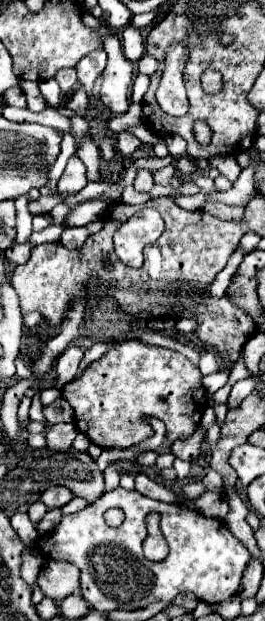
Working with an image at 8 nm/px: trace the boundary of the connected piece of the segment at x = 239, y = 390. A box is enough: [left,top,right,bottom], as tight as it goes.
[227,380,249,410]

